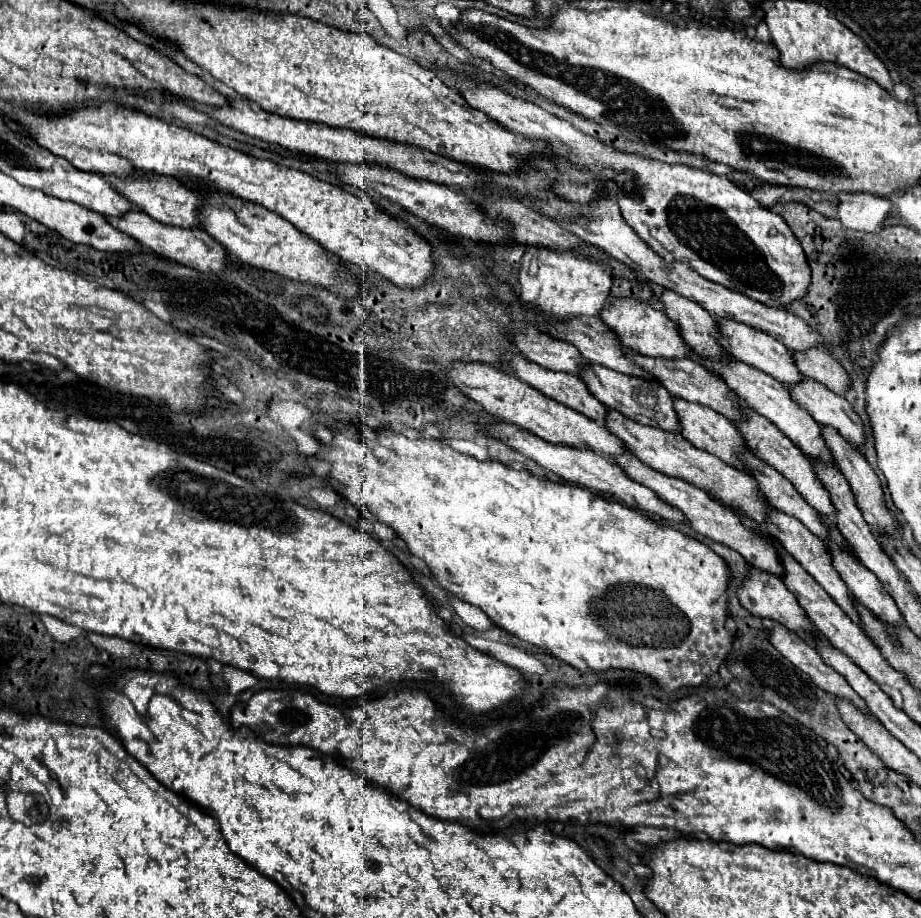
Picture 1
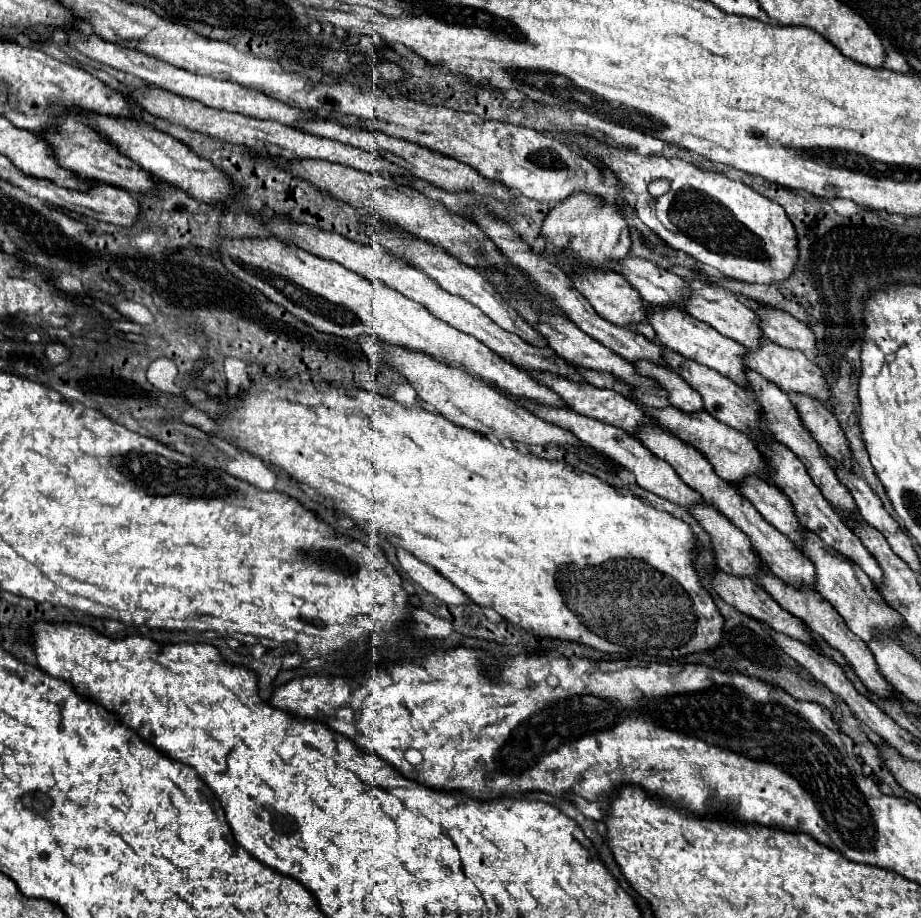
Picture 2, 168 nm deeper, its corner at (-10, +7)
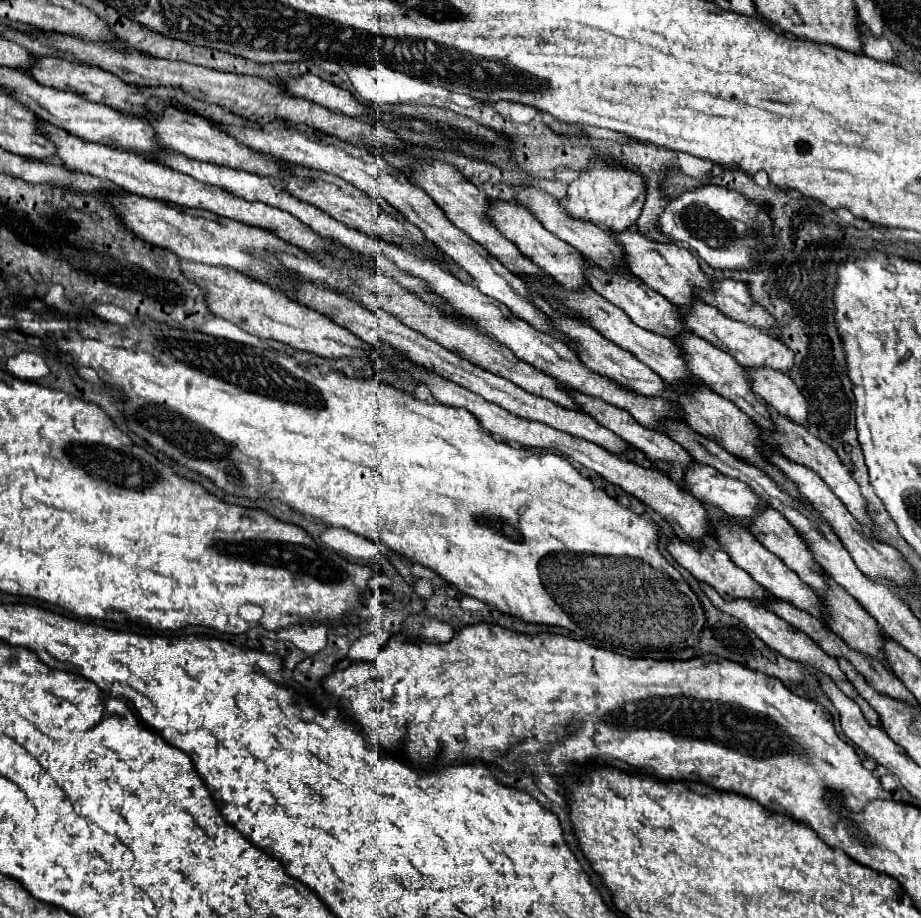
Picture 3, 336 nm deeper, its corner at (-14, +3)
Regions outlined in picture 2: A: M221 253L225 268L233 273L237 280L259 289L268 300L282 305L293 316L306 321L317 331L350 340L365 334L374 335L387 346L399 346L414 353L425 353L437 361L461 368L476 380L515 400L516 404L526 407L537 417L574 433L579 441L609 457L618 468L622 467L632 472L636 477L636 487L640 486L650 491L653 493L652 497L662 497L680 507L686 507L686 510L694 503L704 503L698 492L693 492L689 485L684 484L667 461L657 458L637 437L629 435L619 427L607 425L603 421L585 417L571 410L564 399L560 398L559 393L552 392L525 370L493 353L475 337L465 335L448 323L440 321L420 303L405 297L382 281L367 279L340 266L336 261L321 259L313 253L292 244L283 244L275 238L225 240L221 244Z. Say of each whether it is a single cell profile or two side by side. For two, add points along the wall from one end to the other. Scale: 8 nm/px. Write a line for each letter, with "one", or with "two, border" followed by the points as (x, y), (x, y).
A: two, border (515, 400), (527, 398), (541, 405), (554, 408), (568, 408), (570, 410)

